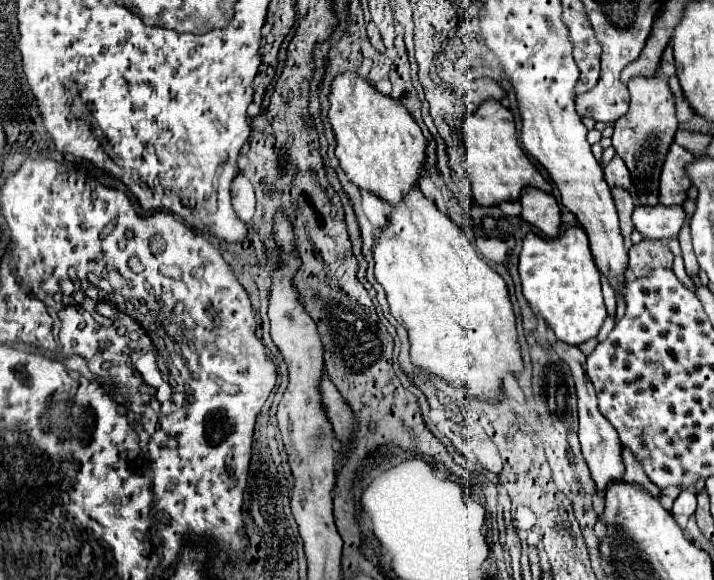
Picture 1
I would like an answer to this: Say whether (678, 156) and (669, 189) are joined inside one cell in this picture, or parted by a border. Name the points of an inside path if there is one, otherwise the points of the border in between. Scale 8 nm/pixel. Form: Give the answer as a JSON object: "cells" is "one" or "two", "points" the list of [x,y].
{"cells":"one","points":[[666,172]]}

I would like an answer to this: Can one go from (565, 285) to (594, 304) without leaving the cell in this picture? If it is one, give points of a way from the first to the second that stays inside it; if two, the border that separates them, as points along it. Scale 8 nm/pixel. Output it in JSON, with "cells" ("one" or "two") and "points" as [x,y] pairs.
{"cells":"one","points":[[577,299]]}

